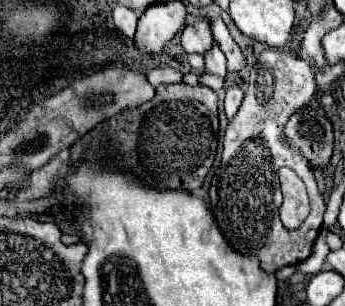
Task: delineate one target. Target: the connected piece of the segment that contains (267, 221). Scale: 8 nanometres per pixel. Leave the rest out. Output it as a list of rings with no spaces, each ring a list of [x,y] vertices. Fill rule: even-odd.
[[[267,48],[257,56],[251,68],[251,80],[245,92],[245,100],[229,122],[223,142],[223,158],[219,170],[213,176],[209,196],[221,232],[227,236],[235,250],[259,256],[267,272],[279,270],[289,264],[299,264],[309,258],[319,228],[323,224],[325,200],[319,196],[317,180],[311,166],[291,148],[283,138],[283,128],[289,116],[305,106],[317,90],[315,70],[301,60],[295,52],[279,52]],[[279,168],[291,168],[305,182],[311,200],[311,212],[297,230],[287,230],[279,220]]]

